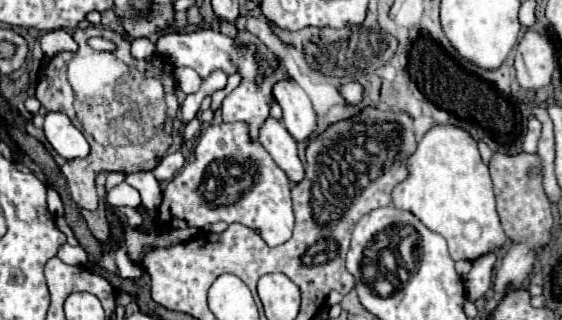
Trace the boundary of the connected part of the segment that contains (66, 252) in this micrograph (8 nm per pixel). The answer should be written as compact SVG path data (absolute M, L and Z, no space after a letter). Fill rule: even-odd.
M64 243L60 249L58 249L58 257L68 263L68 265L84 265L86 263L86 253L82 247L72 247L68 243Z

